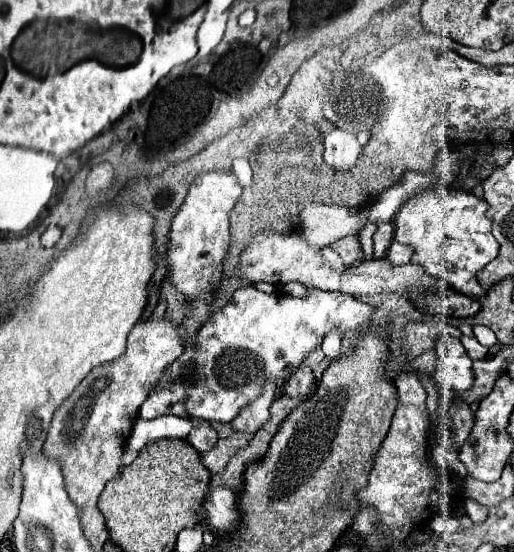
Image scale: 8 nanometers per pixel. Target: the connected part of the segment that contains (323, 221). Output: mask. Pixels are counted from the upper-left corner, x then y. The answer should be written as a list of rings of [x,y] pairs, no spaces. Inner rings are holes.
[[[309,203],[301,211],[301,237],[313,247],[325,247],[341,237],[355,235],[367,219],[367,207],[339,207]]]

